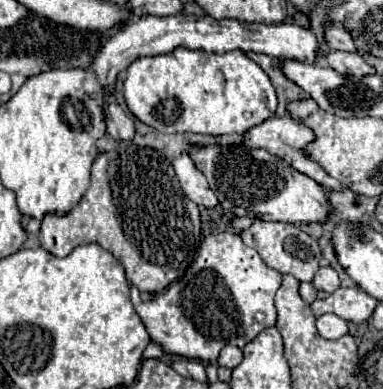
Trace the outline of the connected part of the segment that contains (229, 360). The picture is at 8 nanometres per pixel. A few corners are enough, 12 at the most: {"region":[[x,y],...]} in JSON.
{"region":[[233,345],[221,349],[217,363],[235,369],[243,361],[243,351]]}

